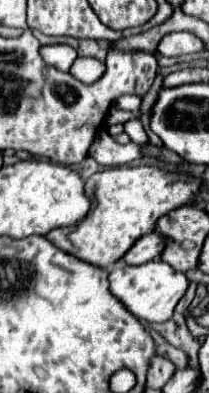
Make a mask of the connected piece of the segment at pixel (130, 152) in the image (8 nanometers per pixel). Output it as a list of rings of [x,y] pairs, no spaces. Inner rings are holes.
[[[100,130],[96,134],[96,140],[92,144],[92,148],[88,150],[88,154],[102,166],[120,166],[120,164],[130,164],[134,160],[140,160],[142,148],[136,144],[116,144],[112,140],[112,136],[106,130]]]

